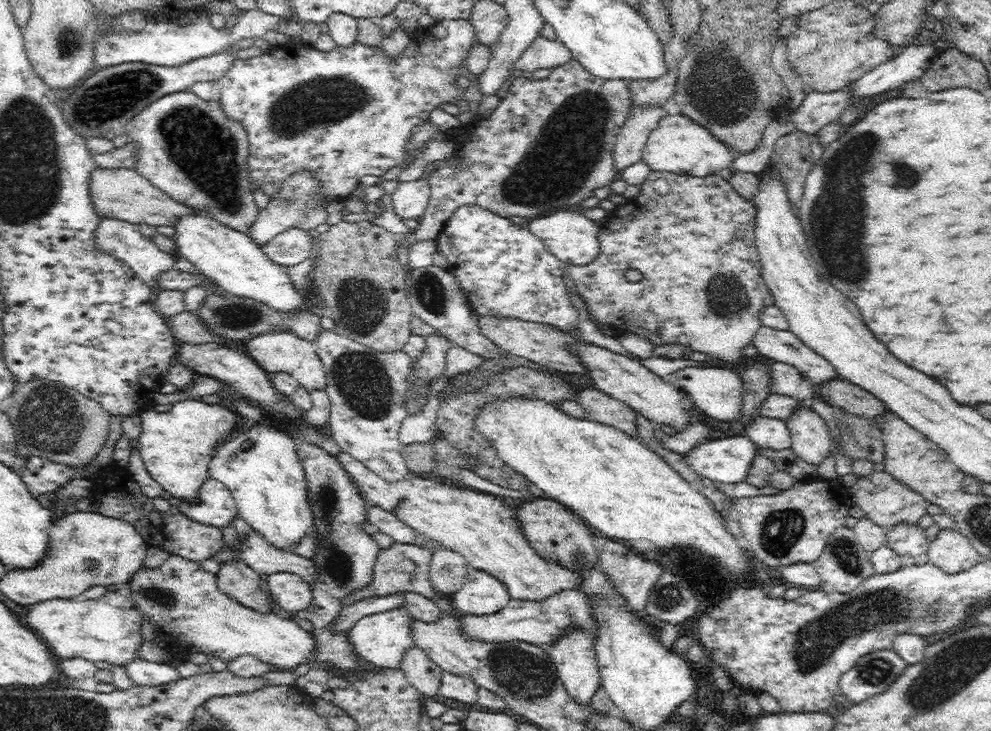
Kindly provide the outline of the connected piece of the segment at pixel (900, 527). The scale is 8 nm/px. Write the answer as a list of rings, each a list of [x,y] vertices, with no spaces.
[[[899,522],[886,531],[885,537],[886,545],[901,557],[909,556],[917,562],[927,562],[929,540],[919,525]]]

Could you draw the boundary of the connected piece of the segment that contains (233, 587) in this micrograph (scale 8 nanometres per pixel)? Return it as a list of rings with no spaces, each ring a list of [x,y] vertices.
[[[243,560],[220,563],[217,587],[230,598],[258,612],[272,612],[267,592],[261,586],[261,575]]]

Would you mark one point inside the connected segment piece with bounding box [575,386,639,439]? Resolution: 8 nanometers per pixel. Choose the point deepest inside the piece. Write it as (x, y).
(599, 407)

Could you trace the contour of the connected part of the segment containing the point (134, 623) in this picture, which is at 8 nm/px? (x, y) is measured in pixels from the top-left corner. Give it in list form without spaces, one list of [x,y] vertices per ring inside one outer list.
[[[122,583],[116,591],[106,591],[97,599],[60,599],[39,602],[30,606],[26,624],[30,630],[38,630],[56,661],[68,658],[84,658],[92,663],[105,661],[113,665],[126,665],[136,661],[144,642],[142,637],[142,613],[134,607],[130,583]]]

